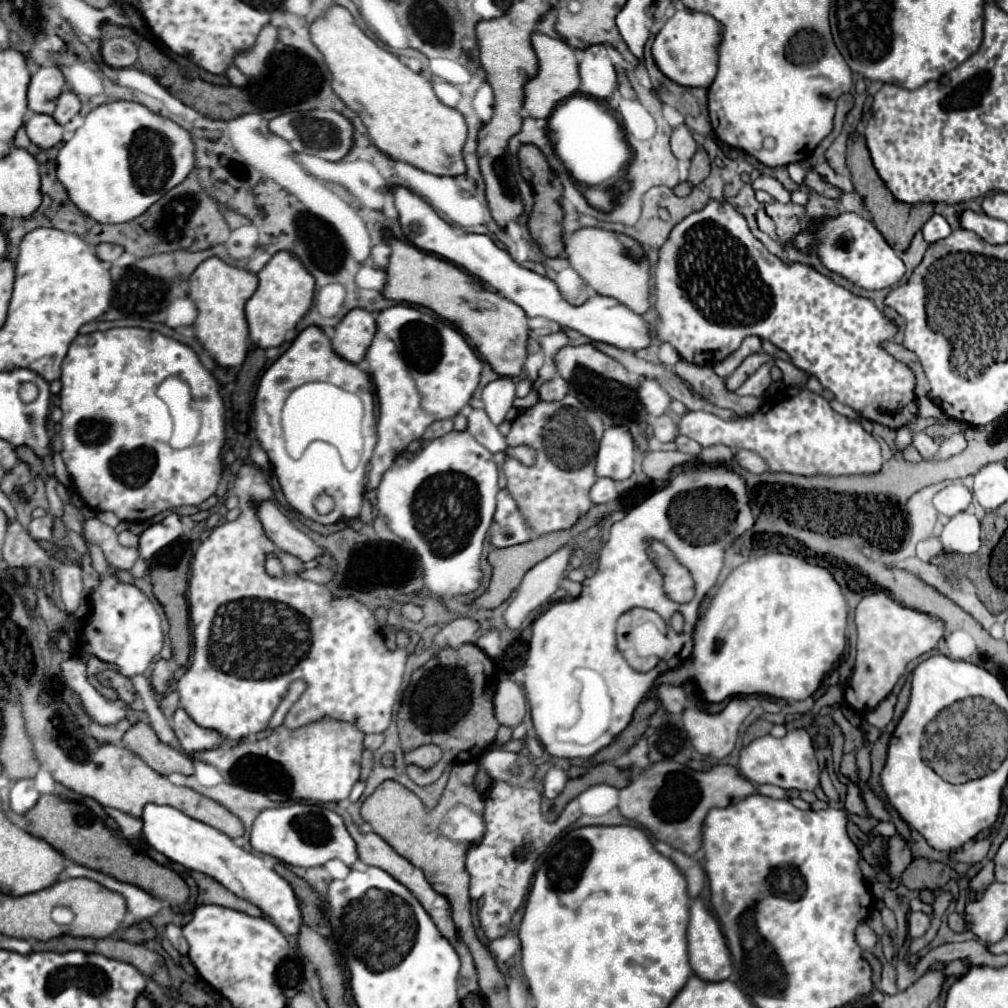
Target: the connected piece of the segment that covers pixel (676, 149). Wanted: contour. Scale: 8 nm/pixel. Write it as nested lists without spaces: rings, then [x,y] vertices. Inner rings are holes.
[[[680,125],[672,131],[672,139],[670,139],[670,145],[672,145],[672,153],[680,159],[680,161],[686,161],[690,163],[690,159],[694,157],[698,145],[692,137],[692,133],[688,131],[686,125]]]

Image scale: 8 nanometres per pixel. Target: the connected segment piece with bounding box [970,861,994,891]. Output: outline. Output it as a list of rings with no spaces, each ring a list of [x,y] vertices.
[[[988,861],[988,863],[984,865],[984,869],[970,881],[970,887],[982,891],[982,889],[986,889],[992,881],[994,881],[994,863]]]

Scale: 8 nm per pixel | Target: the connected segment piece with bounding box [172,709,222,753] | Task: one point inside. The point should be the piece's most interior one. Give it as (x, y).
(192, 738)

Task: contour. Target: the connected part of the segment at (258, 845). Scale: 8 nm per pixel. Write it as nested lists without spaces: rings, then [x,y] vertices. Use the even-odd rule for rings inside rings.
[[[294,803],[288,807],[262,811],[252,825],[250,843],[254,851],[272,855],[282,863],[296,867],[320,867],[330,859],[340,859],[348,867],[354,867],[360,861],[356,841],[350,837],[344,819],[322,805]]]

